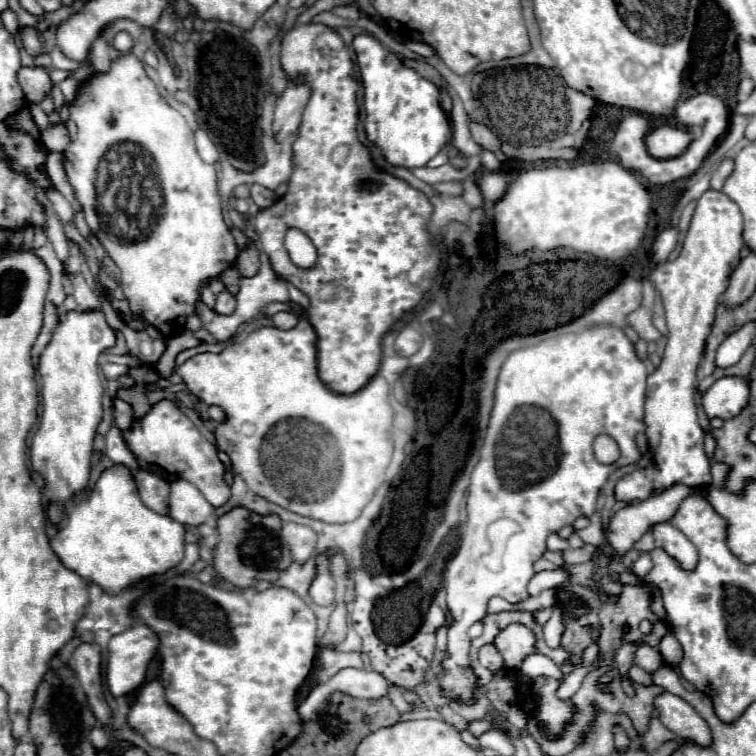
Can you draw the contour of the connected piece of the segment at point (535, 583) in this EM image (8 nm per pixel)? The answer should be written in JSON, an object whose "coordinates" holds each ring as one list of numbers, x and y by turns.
{"coordinates":[[557,567,557,569,553,569,553,571,535,573,533,579,529,581,529,593,535,597,535,595,539,595,539,593,545,591,545,589,555,589,555,587,559,587,561,583,569,581,569,577,571,577,571,573,569,573,567,569,563,569,563,567]]}

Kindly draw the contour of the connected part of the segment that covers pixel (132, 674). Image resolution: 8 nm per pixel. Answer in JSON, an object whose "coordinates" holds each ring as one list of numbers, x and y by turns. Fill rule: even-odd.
{"coordinates":[[135,623,109,641,107,685,115,697,137,689,145,681,147,665,159,647,159,639,147,625]]}

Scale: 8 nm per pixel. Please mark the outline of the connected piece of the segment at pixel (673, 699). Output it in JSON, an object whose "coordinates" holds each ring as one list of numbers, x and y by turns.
{"coordinates":[[661,693,655,699,655,711,659,711,659,721,679,735,683,741,695,741,695,745,711,745,711,729,699,713,681,697,671,693]]}

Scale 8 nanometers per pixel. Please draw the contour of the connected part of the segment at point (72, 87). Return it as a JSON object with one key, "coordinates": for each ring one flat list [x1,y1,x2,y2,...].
{"coordinates":[[67,77,59,87,61,87,65,99,67,99,67,101,73,101,75,95,77,95,77,91,79,91,79,85,81,85,81,81,77,81,75,77]]}

